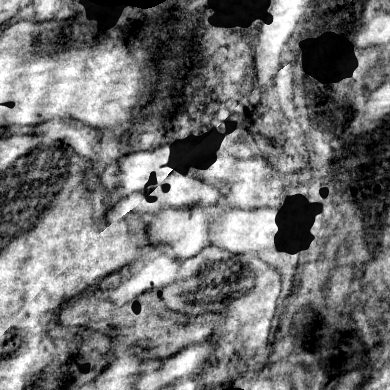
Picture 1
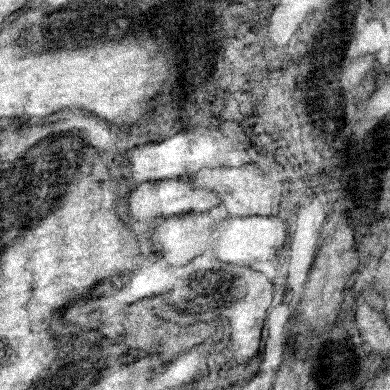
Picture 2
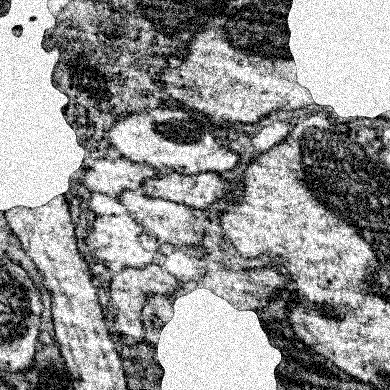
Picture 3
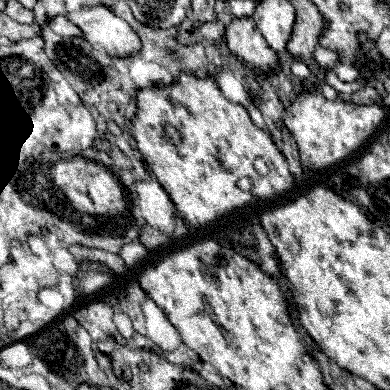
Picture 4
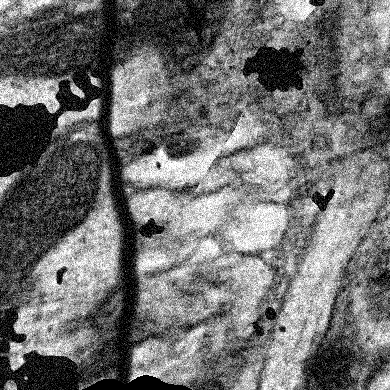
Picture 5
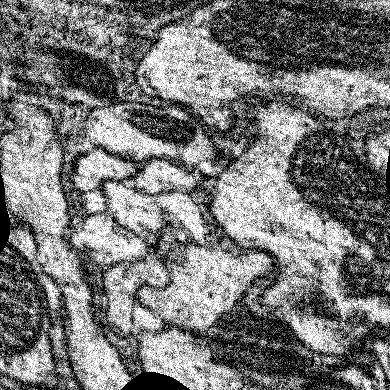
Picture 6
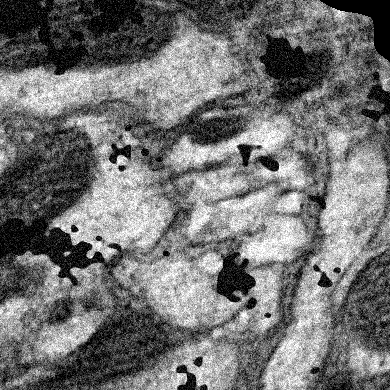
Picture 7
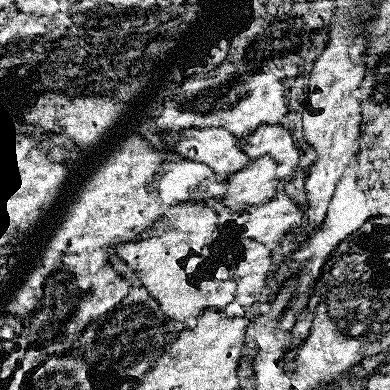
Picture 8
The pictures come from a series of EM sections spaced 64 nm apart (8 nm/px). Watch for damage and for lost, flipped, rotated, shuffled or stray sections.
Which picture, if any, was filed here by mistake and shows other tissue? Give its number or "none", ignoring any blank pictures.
4

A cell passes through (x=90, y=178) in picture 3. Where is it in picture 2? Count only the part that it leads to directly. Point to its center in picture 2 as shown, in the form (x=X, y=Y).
(x=250, y=190)

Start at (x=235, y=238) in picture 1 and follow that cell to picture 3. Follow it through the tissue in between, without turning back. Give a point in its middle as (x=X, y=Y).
(x=118, y=239)

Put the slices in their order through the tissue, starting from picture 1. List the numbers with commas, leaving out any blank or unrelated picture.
1, 2, 5, 3, 7, 6, 8

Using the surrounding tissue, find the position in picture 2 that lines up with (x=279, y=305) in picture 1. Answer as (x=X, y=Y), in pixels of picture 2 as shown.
(x=270, y=314)

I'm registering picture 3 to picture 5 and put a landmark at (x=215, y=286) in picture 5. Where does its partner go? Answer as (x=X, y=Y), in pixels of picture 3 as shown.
(x=168, y=299)

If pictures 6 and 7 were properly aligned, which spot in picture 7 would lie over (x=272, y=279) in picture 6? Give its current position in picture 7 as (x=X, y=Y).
(x=117, y=279)

